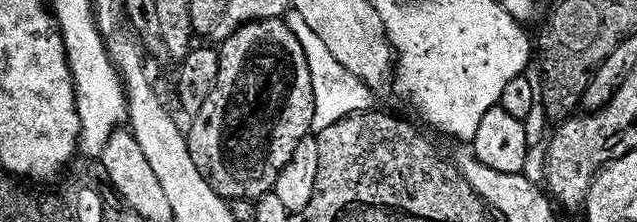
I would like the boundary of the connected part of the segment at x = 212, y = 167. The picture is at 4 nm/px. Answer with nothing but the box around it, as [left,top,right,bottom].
[187,19,315,203]

